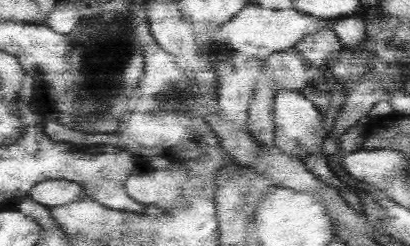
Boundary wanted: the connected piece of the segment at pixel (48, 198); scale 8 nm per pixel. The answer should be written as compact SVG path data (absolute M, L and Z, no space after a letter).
M51 178L43 180L31 188L29 198L35 202L51 208L51 206L65 206L69 202L81 200L83 188L77 182L69 182L67 178Z

